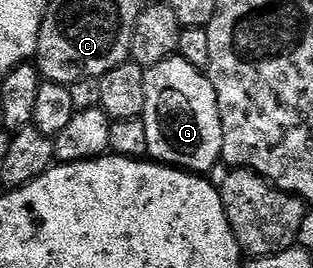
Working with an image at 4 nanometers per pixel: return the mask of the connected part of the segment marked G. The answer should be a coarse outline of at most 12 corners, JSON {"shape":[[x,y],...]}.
{"shape":[[183,55],[145,71],[148,156],[208,174],[222,118]]}

